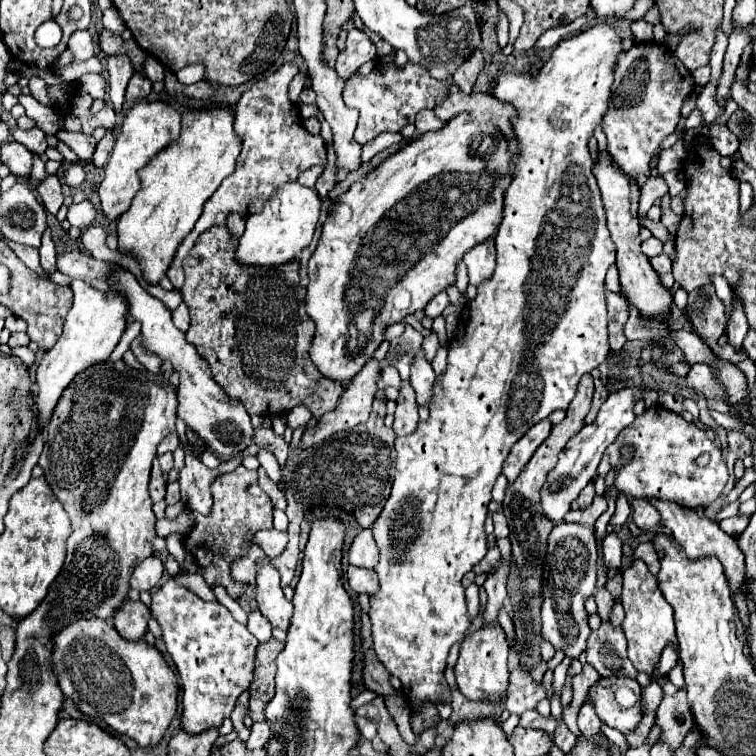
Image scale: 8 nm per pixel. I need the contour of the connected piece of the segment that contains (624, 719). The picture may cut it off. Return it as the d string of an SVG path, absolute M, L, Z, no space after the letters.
M605 677L605 679L599 679L587 693L587 701L595 707L595 713L599 715L599 719L609 725L609 727L615 727L619 729L621 733L627 733L627 731L633 731L639 721L641 721L641 703L635 703L633 707L625 709L625 707L619 707L615 703L615 689L619 685L627 685L631 687L633 691L641 691L639 683L635 679L627 679L627 677Z

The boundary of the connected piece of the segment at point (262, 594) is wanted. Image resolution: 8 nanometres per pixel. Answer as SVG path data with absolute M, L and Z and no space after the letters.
M269 559L257 561L257 585L255 585L255 599L261 613L269 619L273 627L287 629L289 619L293 615L293 605L285 599L277 569L271 565Z

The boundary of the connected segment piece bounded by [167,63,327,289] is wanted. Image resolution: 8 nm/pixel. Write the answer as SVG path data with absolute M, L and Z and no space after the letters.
M283 63L273 75L261 79L251 89L247 89L235 105L235 131L243 137L243 149L237 157L237 167L233 175L223 179L219 189L209 197L203 207L199 221L195 223L193 231L181 241L177 247L177 255L167 269L167 277L175 289L183 287L183 269L181 261L197 241L197 237L213 225L225 225L225 219L231 211L239 211L241 215L253 215L261 211L265 201L273 195L273 191L299 177L305 169L313 165L325 165L325 141L319 135L311 135L303 129L297 105L293 105L287 97L287 89L291 79L297 75L297 63Z

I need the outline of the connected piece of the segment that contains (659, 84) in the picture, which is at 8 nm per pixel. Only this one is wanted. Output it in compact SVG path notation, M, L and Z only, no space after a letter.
M637 43L629 51L621 51L617 57L615 71L615 83L611 91L609 109L603 117L603 131L607 135L607 151L615 159L615 163L621 167L623 173L627 173L631 179L637 181L637 185L643 185L649 177L649 161L651 155L659 149L661 141L671 135L679 123L679 109L683 105L683 99L693 93L695 81L691 73L683 67L683 63L671 55L669 49L661 49L657 43Z

